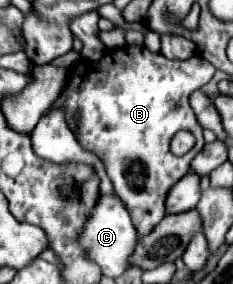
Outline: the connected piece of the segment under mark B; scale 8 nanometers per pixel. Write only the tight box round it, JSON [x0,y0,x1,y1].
[43,45,215,233]

